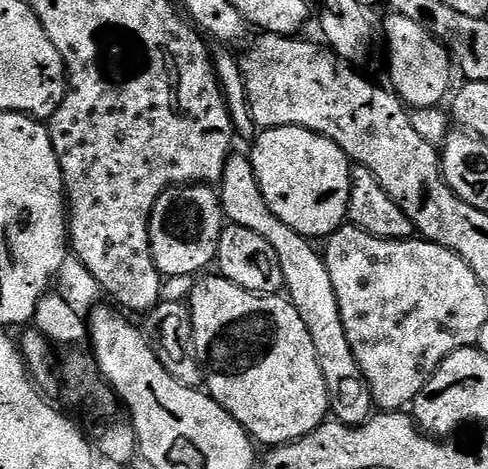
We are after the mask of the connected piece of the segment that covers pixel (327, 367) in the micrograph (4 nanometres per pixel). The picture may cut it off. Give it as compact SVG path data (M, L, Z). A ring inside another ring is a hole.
M233 152L228 155L218 183L218 193L224 217L231 225L250 228L250 232L258 232L258 236L262 236L262 240L266 240L266 244L270 244L270 248L274 248L274 252L278 256L278 264L282 266L282 280L286 297L294 304L294 308L298 308L298 312L302 316L302 324L306 324L306 332L310 332L310 340L314 340L314 352L318 352L318 365L322 367L322 380L326 380L328 408L331 417L347 426L361 426L374 413L372 389L350 348L350 340L346 340L346 328L342 328L342 314L338 312L338 296L334 296L334 283L330 281L330 272L324 263L323 253L313 250L309 239L294 232L294 228L282 224L282 220L278 220L278 216L274 216L270 212L266 200L260 194L252 168L252 160L247 153Z

